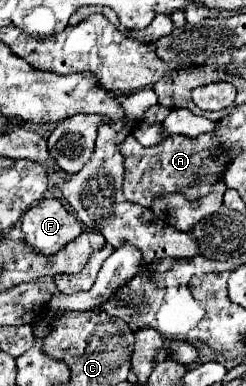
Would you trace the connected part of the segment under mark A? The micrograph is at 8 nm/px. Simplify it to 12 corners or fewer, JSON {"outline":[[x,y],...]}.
{"outline":[[129,136],[123,194],[149,208],[181,190],[211,194],[229,158],[217,138],[169,136],[141,146]]}

